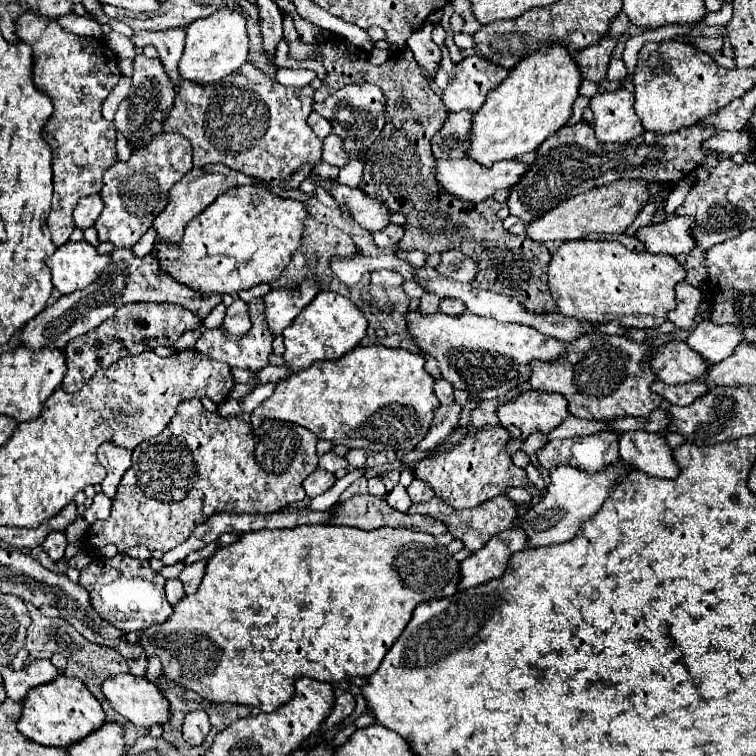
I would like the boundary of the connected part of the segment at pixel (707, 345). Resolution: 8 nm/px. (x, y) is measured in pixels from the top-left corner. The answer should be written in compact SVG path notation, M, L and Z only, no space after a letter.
M700 320L692 334L688 336L686 344L698 352L708 364L716 364L724 358L728 358L734 348L742 342L742 330L736 326L718 326L714 322Z

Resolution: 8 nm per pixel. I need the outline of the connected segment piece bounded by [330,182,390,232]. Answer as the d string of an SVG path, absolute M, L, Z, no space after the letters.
M336 182L332 184L330 194L336 198L338 204L346 204L352 210L354 220L368 232L378 232L388 226L390 210L378 198L368 196L362 190L336 184Z

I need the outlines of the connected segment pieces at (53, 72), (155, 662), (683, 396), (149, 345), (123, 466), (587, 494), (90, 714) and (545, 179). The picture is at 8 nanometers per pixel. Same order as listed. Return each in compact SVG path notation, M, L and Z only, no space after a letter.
M26 10L16 24L16 34L32 48L34 82L54 102L54 114L44 126L44 140L52 146L54 196L48 228L56 246L68 242L74 222L72 210L82 196L100 192L102 174L116 164L116 128L102 116L102 102L122 78L116 54L100 38L76 36L64 30L56 18Z
M158 657L148 658L147 673L146 678L152 682L156 683L157 680L162 675L162 666Z
M704 378L700 382L686 382L686 384L680 384L680 386L670 386L670 384L664 384L664 382L656 380L652 384L652 390L656 394L660 394L664 400L668 400L670 404L688 406L708 390L708 384L706 384Z
M130 302L128 306L120 306L120 310L116 310L116 314L102 322L96 330L90 330L88 334L82 334L80 338L68 342L68 346L64 348L68 372L62 380L62 388L70 394L78 392L82 386L88 384L96 370L106 368L128 354L140 354L144 350L154 350L156 346L174 346L174 342L184 332L194 330L198 324L200 318L196 318L196 314L192 314L188 308L168 302Z
M112 442L100 444L98 460L106 468L106 478L102 480L102 492L108 498L114 498L116 486L130 466L130 454L132 454L130 450L124 450L122 446L112 446Z
M624 462L618 464L618 466L614 466L614 468L600 470L598 474L588 474L588 472L576 470L572 466L558 466L550 474L548 494L542 496L540 502L534 504L526 512L524 530L526 530L526 536L528 536L528 546L530 548L552 546L552 544L568 542L572 536L576 536L576 532L580 530L580 526L602 508L602 504L608 498L612 486L618 480L624 478L626 470L628 470L628 464L624 464Z
M60 674L56 680L36 686L36 690L28 692L28 698L22 702L22 714L18 718L18 730L26 736L32 738L38 744L44 746L58 746L66 748L96 728L104 724L106 716L102 712L100 702L94 698L94 694L80 682L78 678L64 676Z
M580 120L574 126L566 124L538 146L536 160L528 164L528 170L520 182L512 186L506 206L510 214L518 216L522 222L532 222L568 198L614 180L644 178L648 182L674 184L704 162L706 152L702 152L700 146L714 134L716 132L712 128L696 124L684 130L676 130L676 134L642 132L642 136L626 144L602 144L596 140L594 130L586 120Z

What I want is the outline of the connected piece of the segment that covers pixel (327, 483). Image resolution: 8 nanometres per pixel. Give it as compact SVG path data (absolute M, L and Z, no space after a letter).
M314 470L306 480L304 480L304 490L306 490L306 496L318 496L318 494L324 494L332 484L334 484L334 474L326 472L326 470Z

